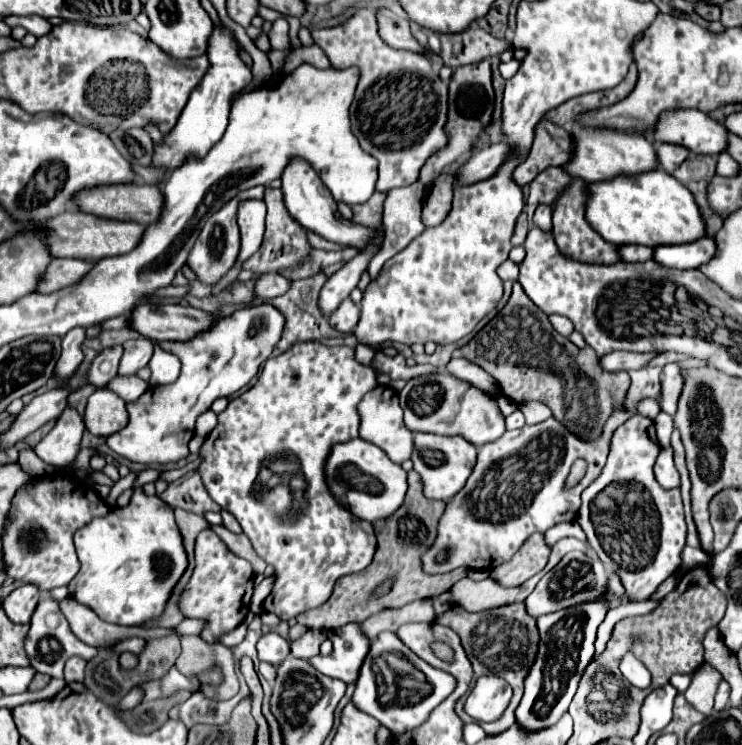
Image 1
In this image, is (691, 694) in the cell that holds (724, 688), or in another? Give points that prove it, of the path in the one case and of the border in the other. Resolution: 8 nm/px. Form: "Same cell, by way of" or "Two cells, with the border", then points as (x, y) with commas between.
Two cells, with the border (713, 712), (716, 691), (718, 685), (720, 684), (720, 681), (723, 678)

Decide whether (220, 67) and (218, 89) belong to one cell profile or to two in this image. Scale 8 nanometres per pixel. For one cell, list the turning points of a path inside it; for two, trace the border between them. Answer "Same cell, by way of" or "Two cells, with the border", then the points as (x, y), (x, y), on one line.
Same cell, by way of (218, 78)

